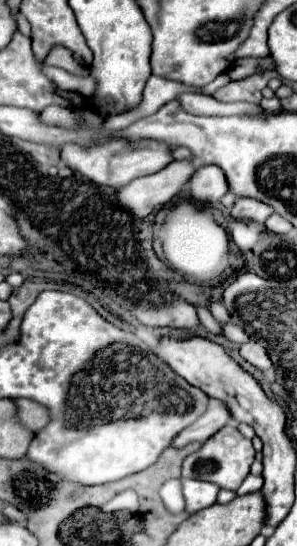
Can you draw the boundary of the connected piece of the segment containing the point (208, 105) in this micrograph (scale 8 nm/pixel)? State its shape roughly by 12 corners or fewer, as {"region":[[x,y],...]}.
{"region":[[182,92],[178,102],[190,114],[256,114],[248,102],[224,104],[212,96]]}

